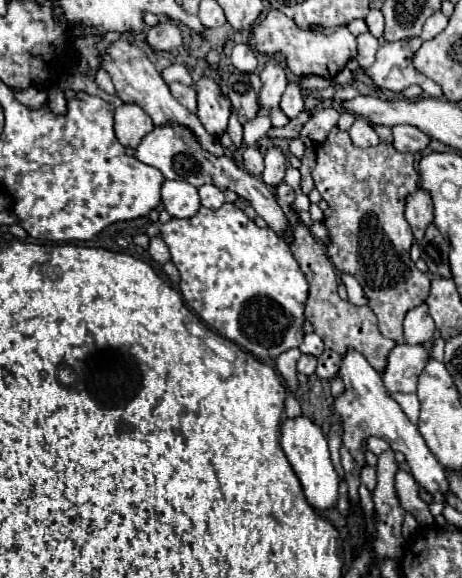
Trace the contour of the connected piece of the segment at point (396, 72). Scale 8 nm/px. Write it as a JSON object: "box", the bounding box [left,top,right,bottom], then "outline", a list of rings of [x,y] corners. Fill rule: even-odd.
{"box":[365,37,443,97],"outline":[[[409,37],[409,39],[401,39],[401,41],[385,41],[377,51],[375,63],[365,71],[371,75],[371,79],[381,89],[399,93],[399,91],[407,89],[409,85],[417,83],[423,87],[425,95],[441,97],[443,95],[441,87],[433,79],[421,77],[417,73],[417,69],[413,69],[413,65],[411,65],[411,57],[419,49],[421,41],[423,41],[421,37]]]}

